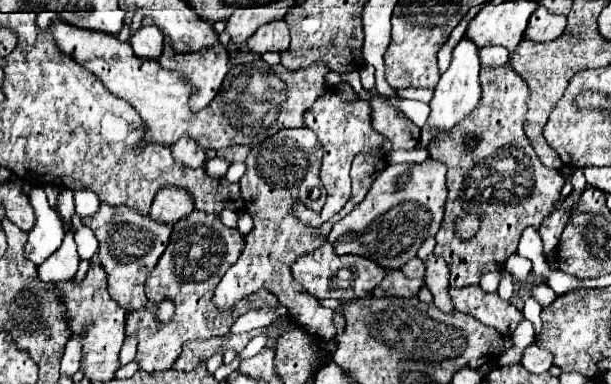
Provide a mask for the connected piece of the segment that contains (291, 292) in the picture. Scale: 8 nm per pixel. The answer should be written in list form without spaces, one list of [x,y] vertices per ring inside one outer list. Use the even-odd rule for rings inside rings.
[[[310,128],[280,130],[278,134],[266,138],[264,142],[252,146],[246,158],[248,170],[240,180],[240,190],[242,198],[246,200],[246,210],[254,220],[254,230],[252,234],[246,236],[246,246],[238,262],[224,274],[224,278],[216,286],[214,304],[218,306],[218,310],[228,310],[236,302],[240,302],[246,294],[266,288],[278,298],[280,304],[288,308],[290,318],[300,322],[300,326],[306,328],[310,334],[316,334],[326,340],[334,338],[334,312],[322,308],[316,298],[306,294],[306,290],[302,290],[298,282],[290,278],[290,262],[310,252],[312,248],[324,244],[326,242],[324,236],[336,222],[334,218],[330,218],[322,226],[312,228],[294,216],[294,204],[302,196],[306,196],[308,172],[314,170],[312,166],[320,166],[322,154],[324,154],[322,144],[318,142],[316,134]]]

